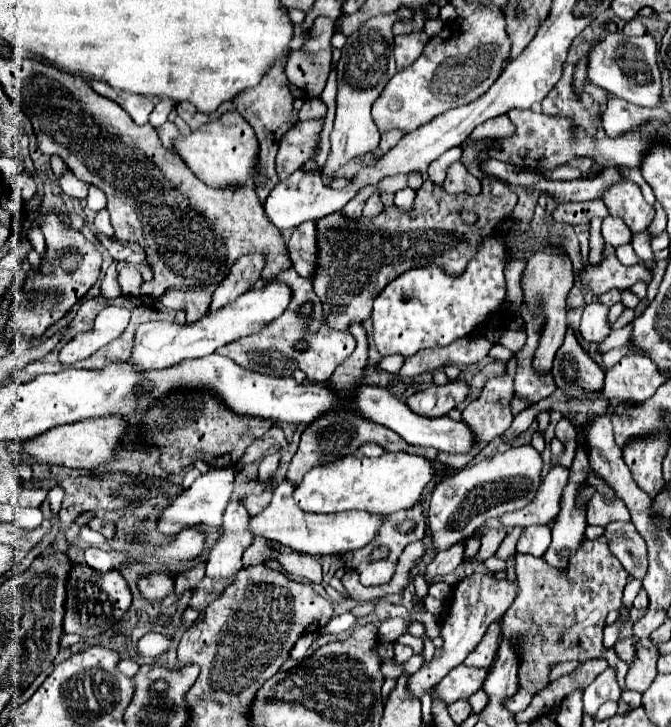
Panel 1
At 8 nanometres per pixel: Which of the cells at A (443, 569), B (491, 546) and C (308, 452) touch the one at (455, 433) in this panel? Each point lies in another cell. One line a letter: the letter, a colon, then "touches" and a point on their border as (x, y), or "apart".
A: apart
B: apart
C: touches (382, 424)

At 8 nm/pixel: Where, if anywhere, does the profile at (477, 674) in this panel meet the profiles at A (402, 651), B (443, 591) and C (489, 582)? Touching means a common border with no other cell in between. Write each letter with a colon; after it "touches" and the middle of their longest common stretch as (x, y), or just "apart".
A: apart
B: apart
C: touches (448, 672)

